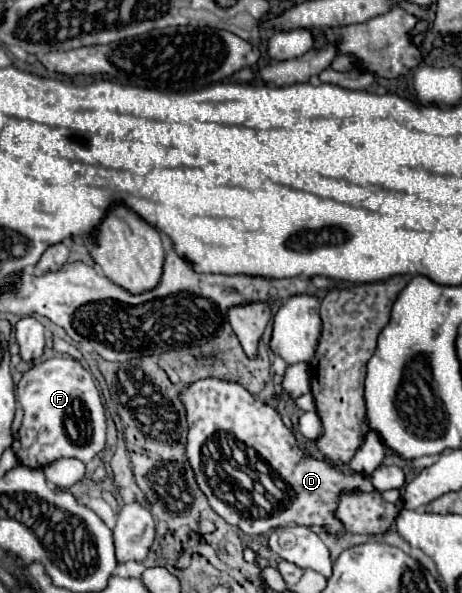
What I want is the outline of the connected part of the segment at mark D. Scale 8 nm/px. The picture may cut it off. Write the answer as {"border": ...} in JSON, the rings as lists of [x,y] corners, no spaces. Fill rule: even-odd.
{"border":[[[211,376],[201,378],[201,380],[185,386],[179,394],[179,400],[185,406],[187,424],[189,424],[189,434],[187,434],[187,442],[185,442],[185,456],[187,456],[191,468],[195,472],[195,478],[197,478],[197,484],[199,484],[201,492],[207,496],[209,506],[221,518],[225,518],[231,526],[237,526],[239,530],[243,530],[249,536],[259,536],[259,534],[269,532],[269,528],[279,528],[279,526],[287,526],[287,524],[325,526],[333,536],[337,536],[343,530],[343,524],[335,518],[335,508],[337,508],[341,490],[349,490],[349,492],[353,492],[353,490],[371,492],[373,490],[371,480],[365,474],[339,472],[325,460],[305,458],[303,452],[297,446],[297,440],[295,440],[293,432],[283,424],[279,412],[275,408],[271,408],[269,404],[251,396],[251,392],[245,390],[245,386],[241,386],[239,382],[219,380],[219,378],[211,378]],[[233,442],[239,442],[247,448],[253,448],[259,454],[259,458],[263,458],[269,464],[269,468],[279,474],[281,482],[285,484],[281,500],[255,500],[253,492],[243,488],[243,484],[239,484],[239,480],[231,472]]]}

